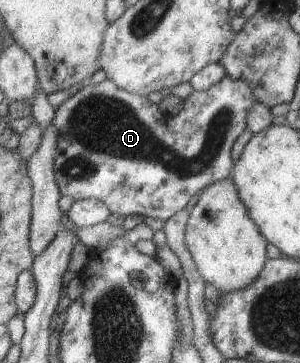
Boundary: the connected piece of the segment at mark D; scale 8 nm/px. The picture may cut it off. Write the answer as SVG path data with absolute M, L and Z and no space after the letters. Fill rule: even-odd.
M228 75L222 76L216 83L205 90L192 90L192 93L186 99L183 99L183 108L174 116L165 111L160 111L156 104L151 103L144 96L139 96L126 90L120 89L112 80L104 80L98 84L87 82L76 91L72 96L65 99L56 107L51 121L51 126L56 132L55 152L53 157L53 176L57 183L60 195L70 197L72 201L94 198L100 200L107 208L109 213L117 213L126 217L127 215L143 215L144 217L153 217L166 221L170 215L186 207L190 197L201 192L212 182L230 178L233 169L233 162L230 158L230 148L236 141L236 137L247 129L245 117L247 111L258 103L251 85L246 80L232 79Z

